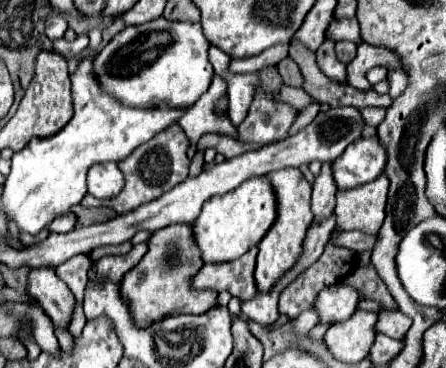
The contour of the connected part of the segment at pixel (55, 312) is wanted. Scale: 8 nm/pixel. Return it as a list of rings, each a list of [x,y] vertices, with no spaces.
[[[34,268],[28,276],[28,294],[36,298],[56,328],[68,330],[74,312],[74,294],[52,268]]]

